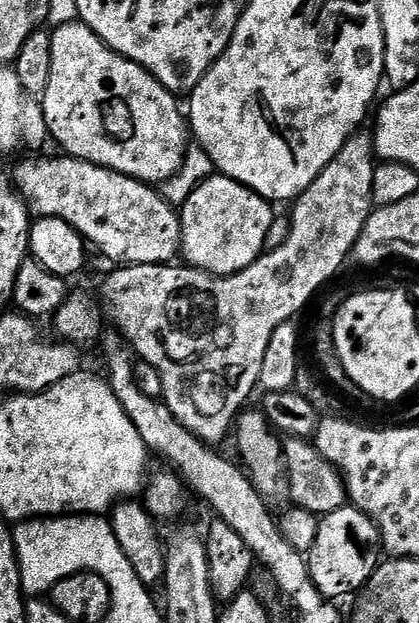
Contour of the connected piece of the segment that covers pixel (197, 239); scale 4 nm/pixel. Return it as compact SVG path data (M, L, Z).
M225 176L205 178L180 207L180 254L185 265L202 270L202 254L214 252L216 274L219 276L235 274L250 266L267 249L266 237L269 236L270 225L274 222L274 214L270 208L271 203L267 199L260 197L255 190L240 185L236 180Z

